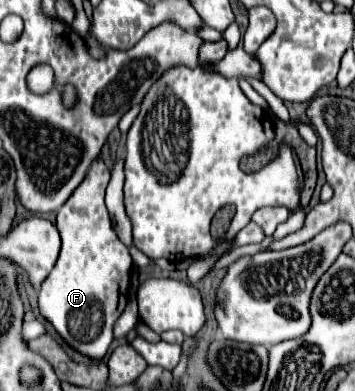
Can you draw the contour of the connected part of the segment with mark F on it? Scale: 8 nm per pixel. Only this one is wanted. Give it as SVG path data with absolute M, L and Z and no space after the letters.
M96 157L84 181L58 209L56 227L62 237L62 251L38 293L42 317L56 327L68 345L92 359L102 359L114 339L114 325L126 307L122 279L130 279L132 267L130 251L116 237L104 205L108 181L110 169L102 157Z

